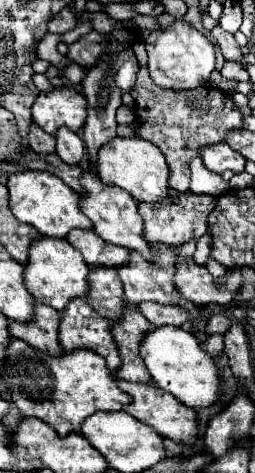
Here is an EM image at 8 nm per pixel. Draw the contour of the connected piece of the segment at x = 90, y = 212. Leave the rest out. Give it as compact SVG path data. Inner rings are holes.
M85 170L85 174L83 174L83 188L87 190L87 198L81 196L81 206L83 206L83 212L91 218L93 230L105 242L115 244L115 246L125 246L129 250L135 250L143 258L147 258L147 262L153 262L151 246L143 240L143 218L137 212L137 202L125 190L119 190L117 186L103 184L99 180L99 176L91 174L89 170Z

